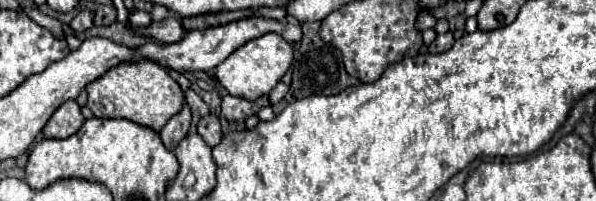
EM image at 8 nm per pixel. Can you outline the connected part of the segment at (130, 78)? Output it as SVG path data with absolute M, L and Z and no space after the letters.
M126 62L108 70L102 78L86 86L88 108L100 118L126 118L140 126L160 132L162 126L182 110L184 92L178 82L156 62Z

